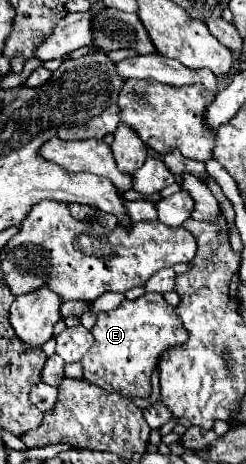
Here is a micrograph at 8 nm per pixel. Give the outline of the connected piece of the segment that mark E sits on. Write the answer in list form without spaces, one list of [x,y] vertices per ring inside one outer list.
[[[144,293],[136,301],[122,301],[118,309],[110,313],[100,313],[96,325],[92,327],[94,345],[82,359],[84,379],[98,385],[104,391],[116,391],[124,397],[148,397],[150,395],[150,375],[156,367],[158,357],[188,339],[188,331],[176,317],[176,309],[170,307],[160,293]]]

